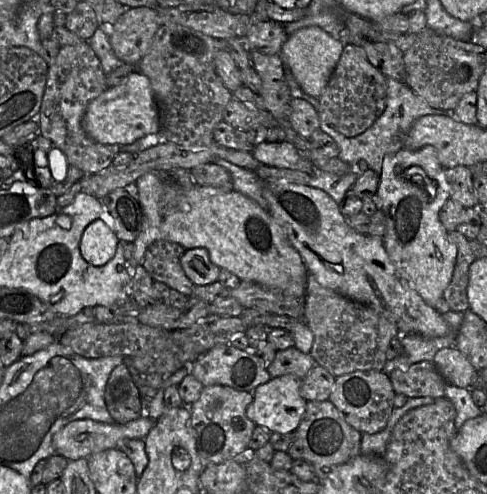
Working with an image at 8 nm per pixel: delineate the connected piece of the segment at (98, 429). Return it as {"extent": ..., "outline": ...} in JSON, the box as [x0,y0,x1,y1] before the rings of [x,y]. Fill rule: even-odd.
{"extent":[53,415,155,460],"outline":[[[143,415],[140,418],[126,424],[107,424],[91,419],[80,419],[68,423],[53,436],[53,447],[55,452],[66,459],[77,460],[88,458],[90,455],[99,453],[108,449],[117,447],[122,439],[140,439],[144,440],[152,427],[155,420]]]}

